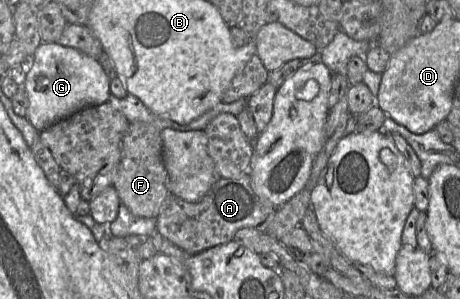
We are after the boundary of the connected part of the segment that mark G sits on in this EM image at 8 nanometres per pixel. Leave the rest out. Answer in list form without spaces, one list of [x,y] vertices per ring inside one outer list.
[[[42,43],[36,49],[24,88],[28,96],[25,116],[38,132],[85,107],[107,103],[111,95],[110,79],[98,60],[58,43]]]

